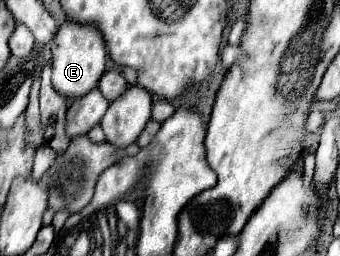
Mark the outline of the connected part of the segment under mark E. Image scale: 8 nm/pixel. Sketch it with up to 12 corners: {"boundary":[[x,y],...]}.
{"boundary":[[64,22],[52,84],[68,98],[96,88],[106,44],[96,24]]}

